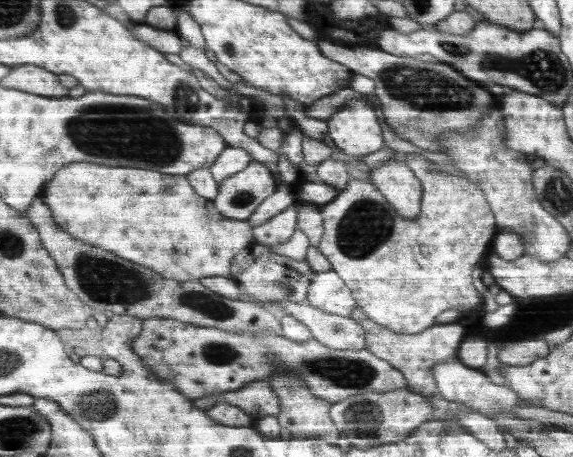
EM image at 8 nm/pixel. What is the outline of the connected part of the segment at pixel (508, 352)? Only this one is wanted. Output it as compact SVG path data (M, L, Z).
M543 337L531 339L531 341L515 341L515 343L503 343L497 357L501 364L529 365L541 359L552 350L551 344Z

